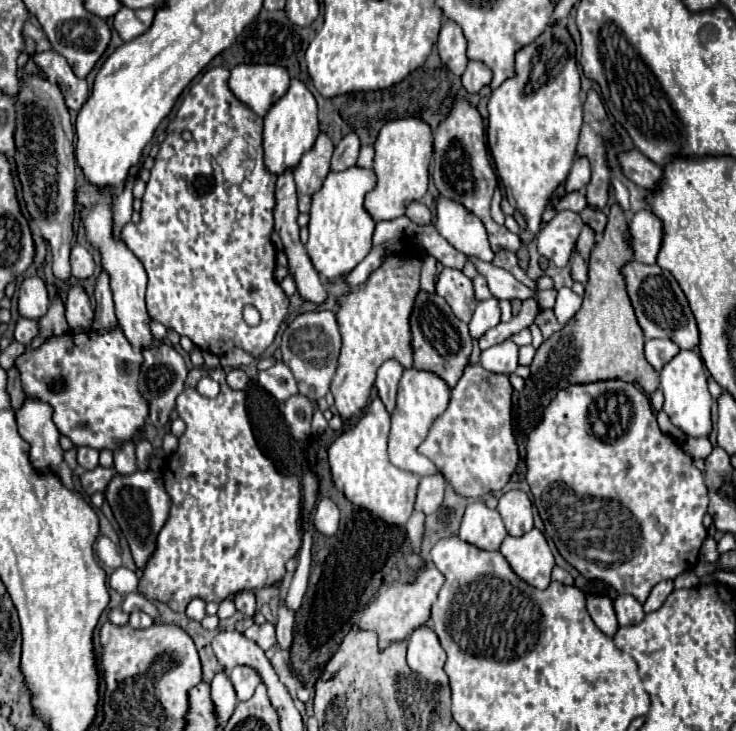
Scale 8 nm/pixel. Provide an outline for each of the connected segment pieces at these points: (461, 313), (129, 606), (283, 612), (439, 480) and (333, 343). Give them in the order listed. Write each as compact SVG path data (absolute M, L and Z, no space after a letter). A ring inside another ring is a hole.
M443 268L435 288L437 288L437 294L447 300L447 304L451 306L453 314L459 320L463 322L471 320L471 314L477 306L477 298L475 298L473 282L461 270Z
M131 592L125 596L125 602L123 602L123 612L135 612L135 610L141 610L141 612L147 612L149 616L153 616L155 620L159 620L159 614L157 614L157 608L139 592Z
M281 602L277 620L277 644L281 650L289 650L291 642L293 642L293 612L289 612Z
M441 474L423 476L417 488L415 510L421 510L423 514L437 512L443 502L443 492L445 492L445 480Z
M317 310L317 312L303 312L297 314L283 330L281 334L281 358L285 362L285 366L293 372L297 386L299 386L299 394L307 396L313 404L323 398L329 390L329 382L335 374L335 366L337 366L337 356L339 356L339 348L341 348L341 336L339 336L339 328L337 328L337 320L335 314L329 310Z

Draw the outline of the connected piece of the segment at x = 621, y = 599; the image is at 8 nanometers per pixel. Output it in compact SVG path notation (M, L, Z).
M621 594L613 600L613 608L621 626L629 626L643 620L643 606L631 594Z

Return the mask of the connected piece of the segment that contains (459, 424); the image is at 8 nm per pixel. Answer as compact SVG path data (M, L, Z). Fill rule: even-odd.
M473 362L465 366L463 376L451 388L447 410L433 420L427 438L417 450L439 468L455 494L483 498L499 492L515 472L519 448L511 424L511 396L513 386L507 374L489 372Z

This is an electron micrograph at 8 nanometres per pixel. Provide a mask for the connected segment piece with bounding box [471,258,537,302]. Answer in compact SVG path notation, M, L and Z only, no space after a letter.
M471 258L479 270L479 274L483 274L487 278L487 284L489 284L489 290L495 298L499 300L537 300L537 292L527 288L525 284L521 284L519 280L515 280L507 270L503 268L497 268L489 262L481 262L477 258Z

